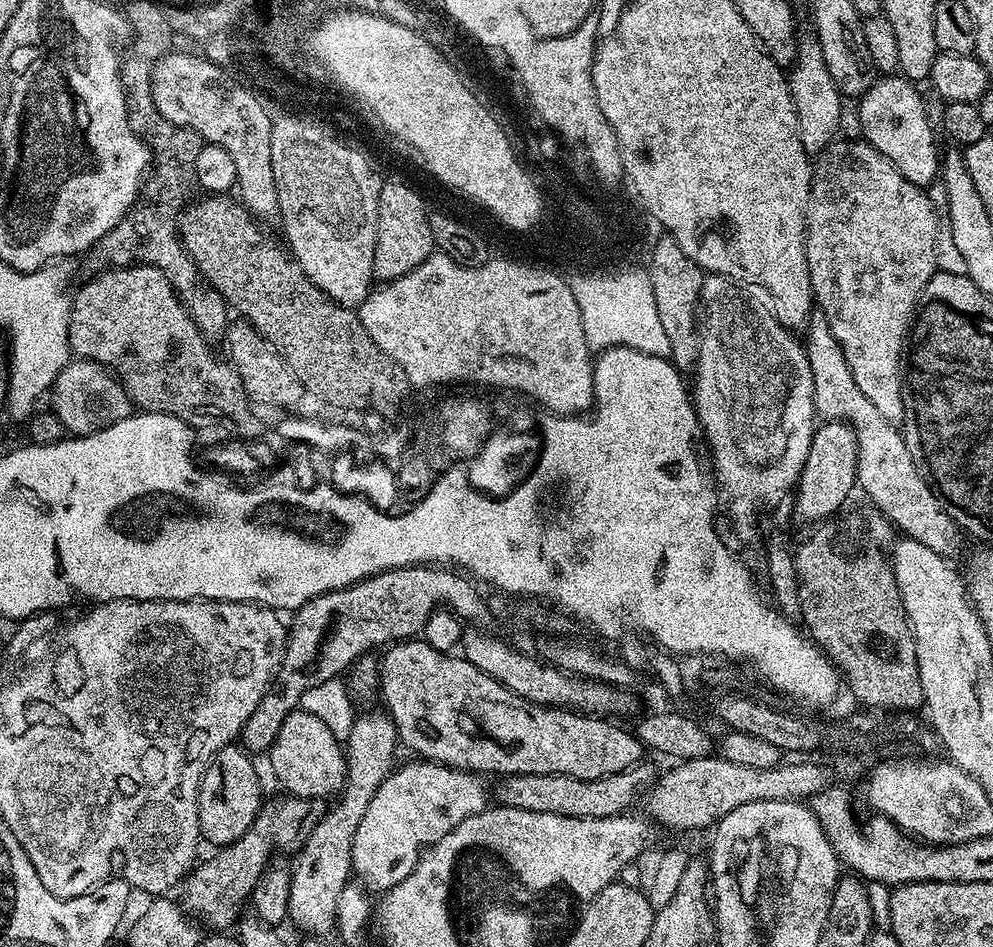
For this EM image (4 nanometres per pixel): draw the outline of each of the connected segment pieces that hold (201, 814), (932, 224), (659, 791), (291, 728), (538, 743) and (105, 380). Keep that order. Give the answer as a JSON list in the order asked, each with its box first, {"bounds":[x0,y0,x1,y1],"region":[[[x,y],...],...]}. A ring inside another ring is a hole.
[{"bounds":[198,743,260,846],"region":[[[235,743],[227,744],[214,754],[198,790],[198,826],[200,835],[215,846],[233,844],[260,813],[260,776],[252,765],[253,757]]]},{"bounds":[806,138,942,426],"region":[[[837,138],[824,147],[823,152],[815,157],[812,164],[812,189],[808,199],[808,233],[806,234],[806,262],[810,270],[810,282],[814,304],[824,313],[830,332],[838,338],[838,346],[842,346],[842,354],[846,354],[846,362],[850,366],[850,374],[854,374],[854,382],[858,382],[858,390],[870,398],[870,403],[882,413],[886,422],[897,426],[904,422],[904,378],[902,375],[902,361],[906,356],[906,341],[910,336],[912,321],[920,302],[920,295],[936,273],[935,239],[942,234],[942,224],[936,221],[938,208],[932,204],[924,188],[914,186],[914,182],[906,182],[902,174],[890,162],[890,158],[883,156],[874,146],[863,138],[857,140],[843,140]]]},{"bounds":[648,754,830,832],"region":[[[713,754],[710,756],[703,756],[702,758],[698,758],[697,760],[685,760],[683,762],[677,763],[676,768],[672,768],[668,773],[665,774],[664,777],[657,779],[655,783],[651,785],[650,793],[652,792],[652,797],[649,798],[648,804],[652,807],[652,816],[651,819],[655,821],[657,825],[665,824],[668,828],[677,828],[678,831],[684,832],[692,832],[695,828],[708,828],[711,829],[713,826],[719,824],[720,819],[724,817],[726,814],[730,814],[730,810],[738,810],[738,806],[746,806],[746,802],[762,802],[763,800],[799,800],[805,801],[807,798],[814,797],[819,794],[824,788],[829,787],[830,784],[830,772],[827,767],[824,768],[820,764],[815,764],[815,759],[812,758],[804,758],[801,764],[788,764],[788,762],[782,762],[779,767],[771,768],[770,770],[758,770],[754,766],[738,766],[738,762],[726,762],[723,756],[719,754]]]},{"bounds":[266,710,348,800],"region":[[[299,710],[291,712],[282,722],[272,747],[266,753],[266,759],[272,763],[272,772],[287,795],[301,796],[303,800],[324,800],[344,791],[348,774],[345,749],[341,741],[326,730],[325,724],[314,718],[314,714]]]},{"bounds":[378,638,646,780],"region":[[[423,638],[399,641],[391,645],[384,654],[385,656],[379,657],[378,660],[378,696],[384,699],[383,707],[394,722],[399,743],[403,747],[405,744],[417,757],[435,760],[437,764],[447,764],[449,768],[461,768],[463,772],[477,774],[493,772],[497,776],[496,778],[517,776],[518,774],[566,774],[583,780],[597,780],[606,778],[610,774],[625,772],[628,768],[635,768],[637,764],[641,763],[643,756],[640,755],[645,755],[646,749],[637,738],[635,731],[628,729],[627,732],[626,729],[616,725],[619,723],[608,718],[597,718],[575,710],[548,708],[544,704],[532,704],[526,698],[514,694],[514,690],[502,686],[502,682],[494,682],[494,678],[490,678],[490,674],[482,674],[482,670],[478,670],[478,666],[474,666],[469,660],[464,659],[463,655],[434,650],[434,646],[427,644]]]},{"bounds":[50,359,134,436],"region":[[[69,359],[62,374],[58,374],[58,378],[52,383],[51,396],[50,411],[57,416],[65,433],[74,436],[89,436],[98,430],[106,430],[106,426],[114,426],[134,412],[128,391],[107,368],[95,364],[93,360]]]}]

